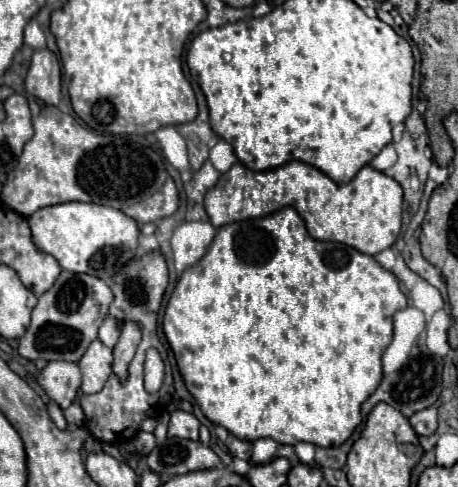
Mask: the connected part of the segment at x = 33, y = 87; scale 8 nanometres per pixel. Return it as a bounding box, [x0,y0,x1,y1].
[26,48,60,106]

